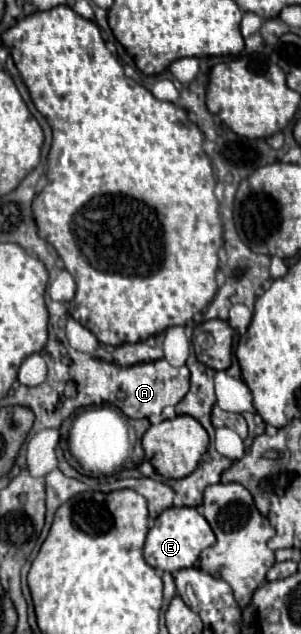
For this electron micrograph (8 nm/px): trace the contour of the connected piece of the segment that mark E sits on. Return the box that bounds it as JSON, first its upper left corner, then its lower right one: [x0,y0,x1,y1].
[145,508,215,572]

